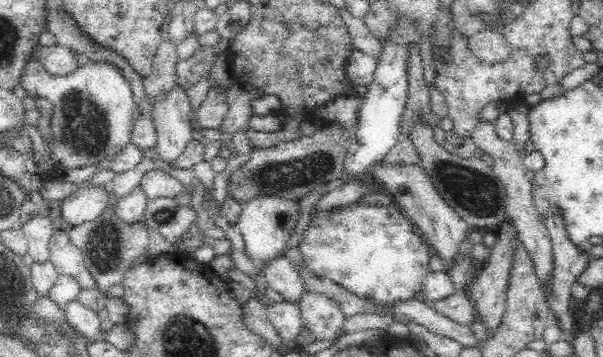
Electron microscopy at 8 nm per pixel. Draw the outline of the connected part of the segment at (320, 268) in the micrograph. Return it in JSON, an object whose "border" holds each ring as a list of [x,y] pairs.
{"border":[[[398,206],[338,208],[333,214],[322,211],[310,217],[310,221],[310,228],[298,246],[312,273],[338,283],[350,293],[370,297],[379,307],[421,299],[422,283],[430,273],[433,253]]]}

